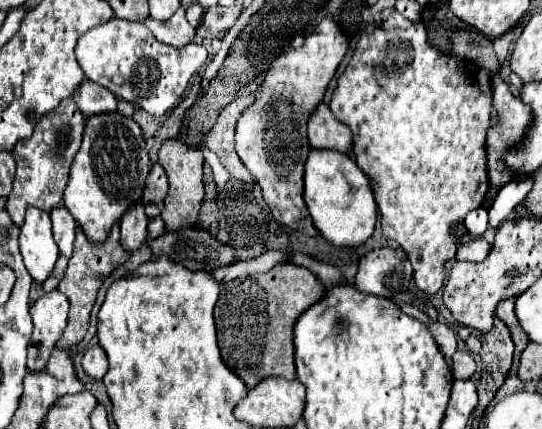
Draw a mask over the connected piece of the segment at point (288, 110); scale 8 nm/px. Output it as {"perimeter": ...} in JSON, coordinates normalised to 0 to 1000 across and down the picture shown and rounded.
{"perimeter":[[[596,42],[581,75],[563,89],[559,112],[530,117],[504,145],[485,186],[482,224],[437,284],[434,350],[467,420],[482,434],[485,466],[493,471],[507,517],[566,550],[585,550],[559,466],[559,392],[574,350],[566,326],[566,280],[596,238],[603,200],[637,121],[637,84],[629,84],[629,70],[622,70],[614,47]]]}

